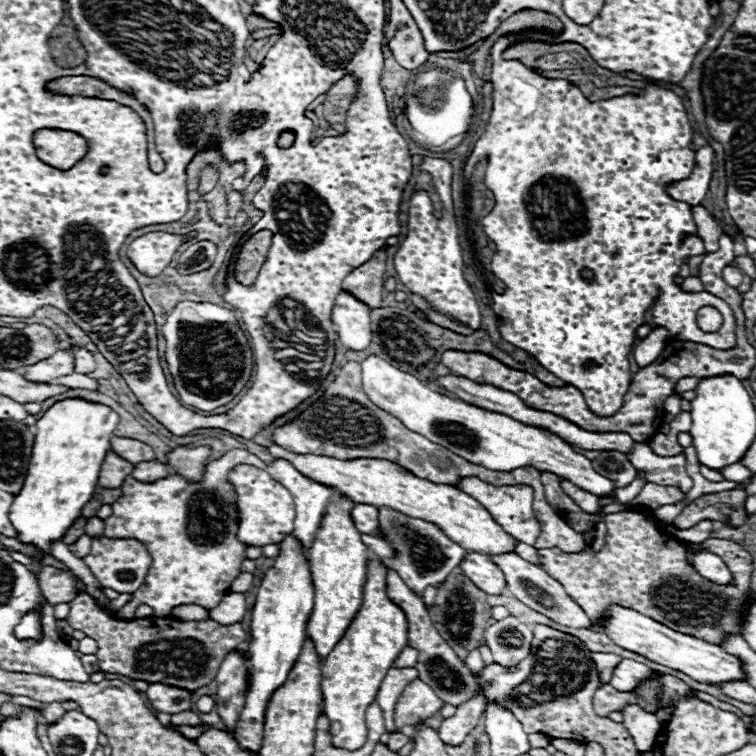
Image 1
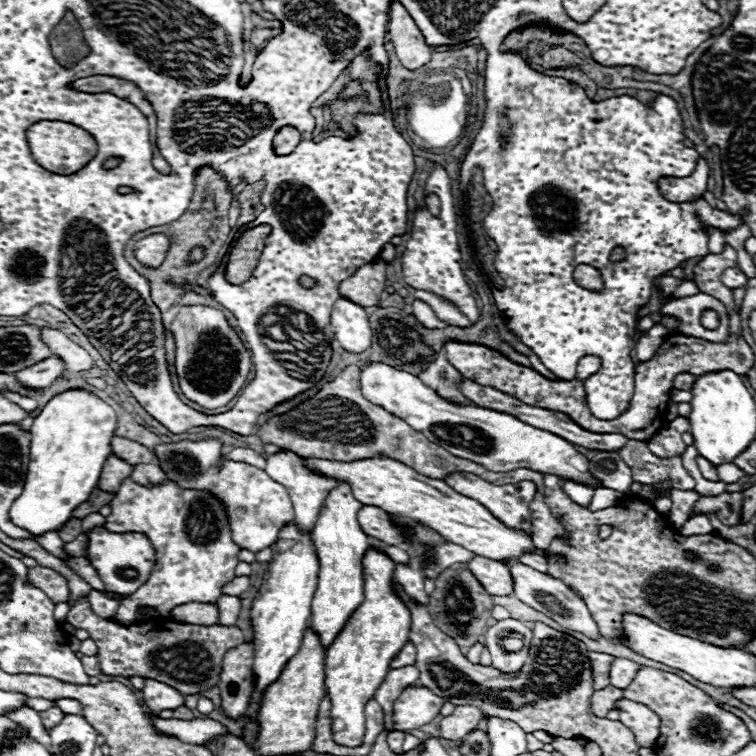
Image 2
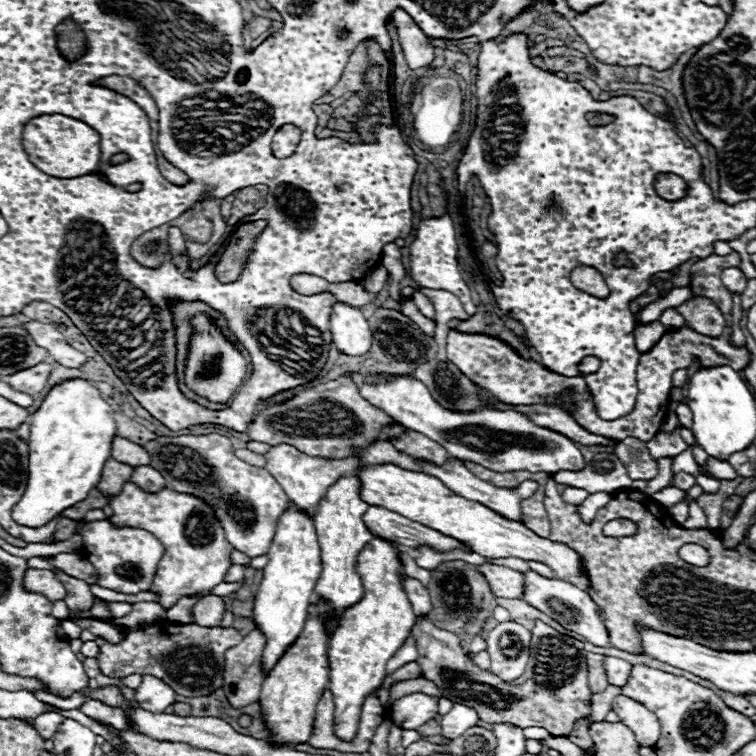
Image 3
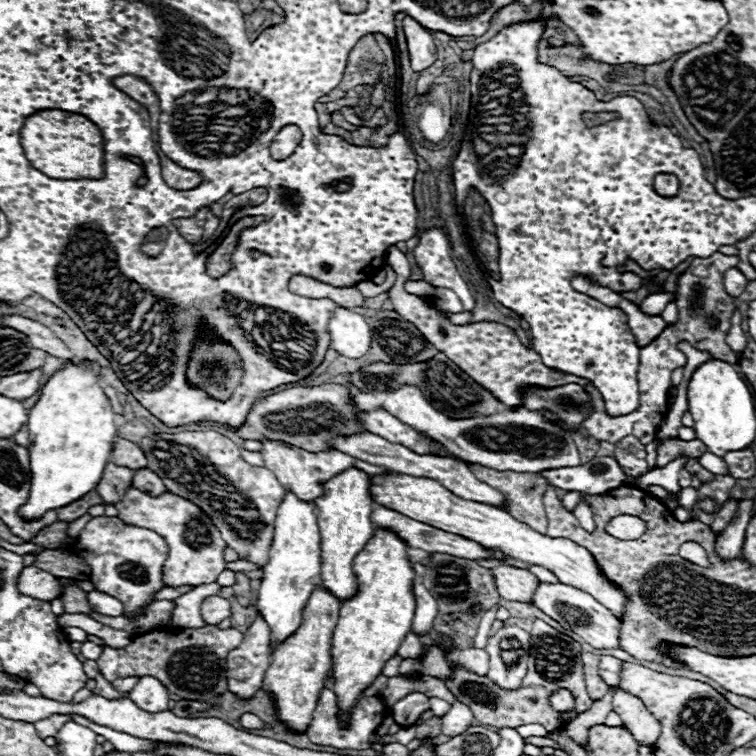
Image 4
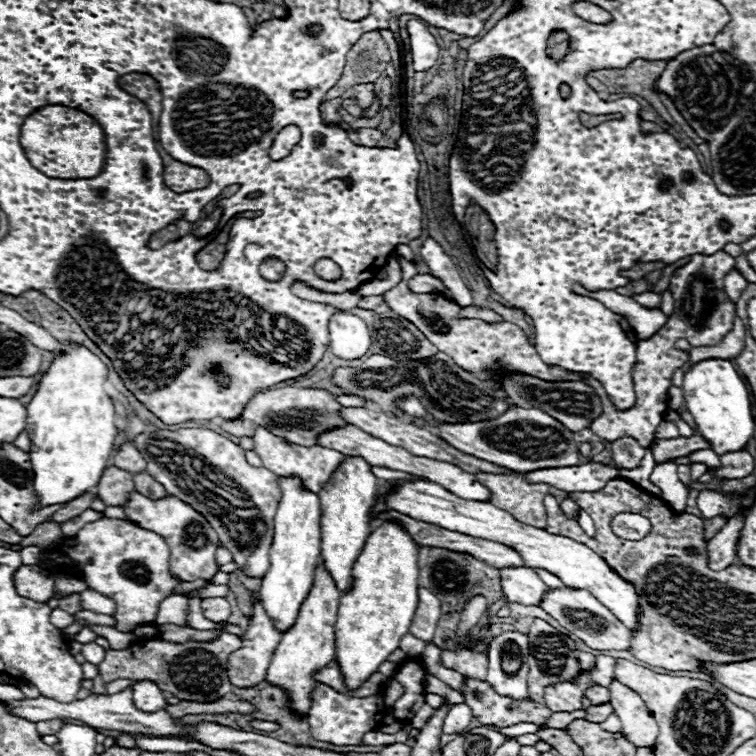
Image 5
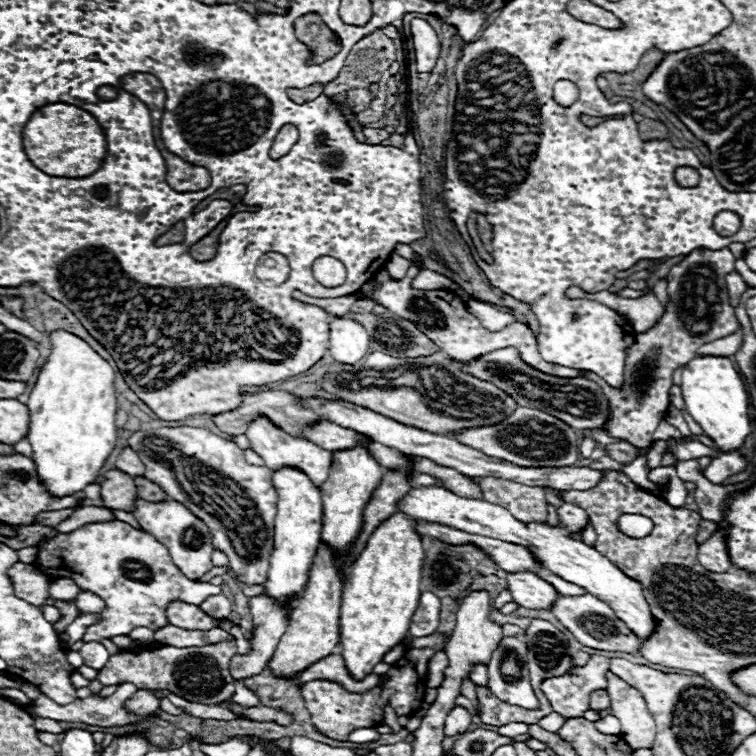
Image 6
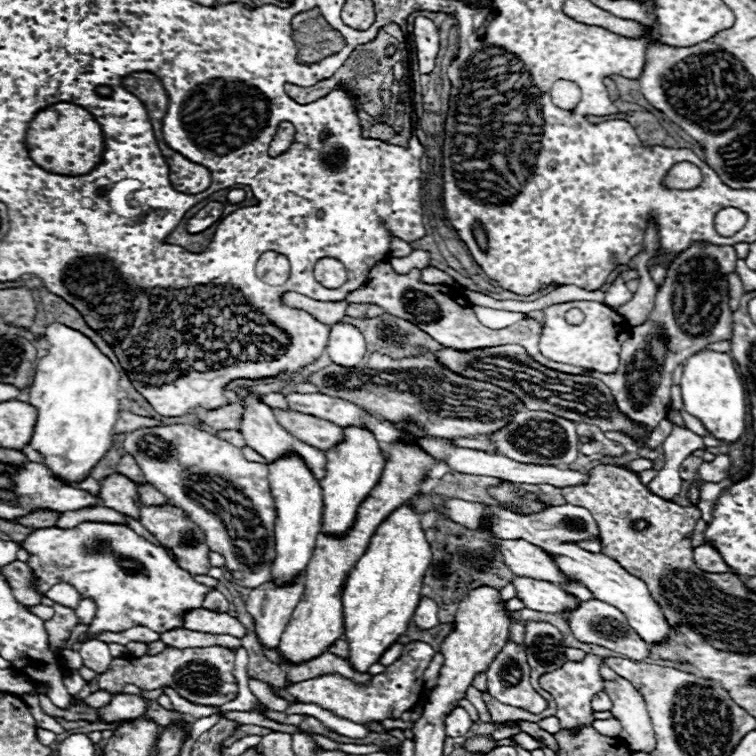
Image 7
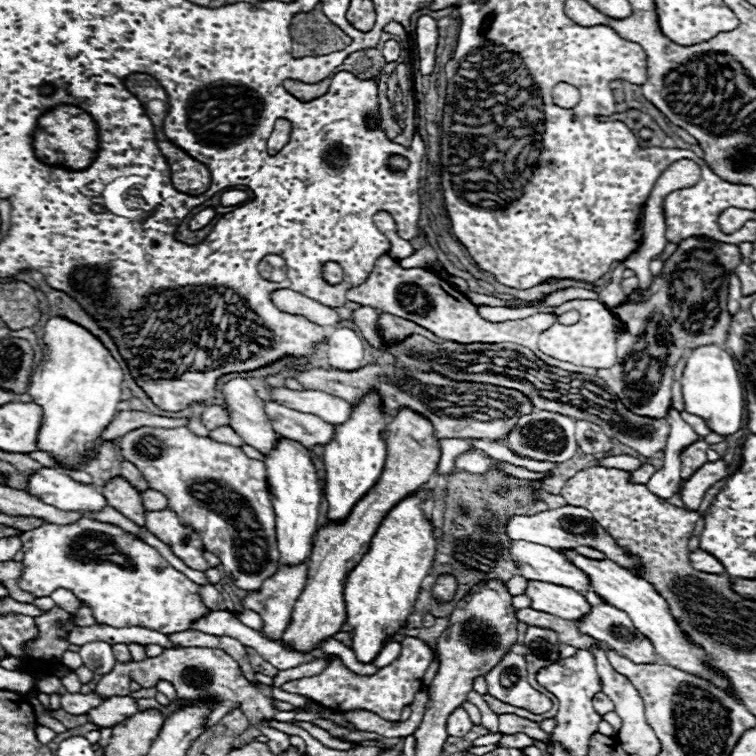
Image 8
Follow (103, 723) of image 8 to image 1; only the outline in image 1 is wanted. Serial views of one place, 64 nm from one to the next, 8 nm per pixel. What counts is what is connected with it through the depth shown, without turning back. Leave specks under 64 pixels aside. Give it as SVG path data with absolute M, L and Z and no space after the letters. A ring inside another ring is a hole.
M148 684L146 698L148 704L156 712L166 712L166 714L176 714L182 710L190 710L188 706L192 692L176 688L176 686L166 686L166 684Z

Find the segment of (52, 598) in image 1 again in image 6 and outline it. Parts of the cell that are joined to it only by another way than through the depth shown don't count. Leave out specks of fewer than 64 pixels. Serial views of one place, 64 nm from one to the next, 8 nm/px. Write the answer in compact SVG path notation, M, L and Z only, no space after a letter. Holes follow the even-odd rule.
M18 562L16 566L12 566L12 570L8 570L8 576L14 586L14 594L20 600L26 600L32 606L42 606L48 598L50 584L46 576L40 574L40 570L36 570L34 564Z

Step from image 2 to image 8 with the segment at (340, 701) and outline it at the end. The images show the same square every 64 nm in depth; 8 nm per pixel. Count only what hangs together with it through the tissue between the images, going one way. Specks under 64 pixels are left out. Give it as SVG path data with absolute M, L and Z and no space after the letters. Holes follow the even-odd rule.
M418 490L402 498L402 502L386 514L370 542L370 550L348 576L344 588L346 620L354 628L352 650L364 664L372 662L382 644L386 644L388 636L392 636L406 622L406 616L412 612L412 606L418 598L420 584L432 568L436 538L432 522L422 510L422 504L428 498L430 490Z

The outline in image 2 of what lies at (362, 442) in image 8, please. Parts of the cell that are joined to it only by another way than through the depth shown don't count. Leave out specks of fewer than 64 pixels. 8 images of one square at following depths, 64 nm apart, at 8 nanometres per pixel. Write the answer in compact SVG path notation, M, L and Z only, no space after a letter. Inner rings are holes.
M340 482L332 494L324 500L324 506L320 510L320 518L316 520L312 540L316 546L316 554L320 560L320 572L318 572L318 584L312 598L312 616L310 626L320 636L320 642L324 648L332 644L332 640L338 636L338 632L344 628L346 620L350 618L352 610L362 604L364 600L364 580L362 580L362 556L370 546L370 536L364 534L364 530L358 524L358 510L360 504L348 482Z

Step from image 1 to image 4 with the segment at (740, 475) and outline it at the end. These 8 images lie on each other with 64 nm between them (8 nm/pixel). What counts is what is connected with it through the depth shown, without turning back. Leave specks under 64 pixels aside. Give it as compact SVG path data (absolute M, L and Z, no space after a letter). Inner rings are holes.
M704 452L704 454L702 454L700 458L696 458L696 460L698 460L708 472L712 472L712 474L728 474L724 460L722 460L720 456L712 454L712 452Z

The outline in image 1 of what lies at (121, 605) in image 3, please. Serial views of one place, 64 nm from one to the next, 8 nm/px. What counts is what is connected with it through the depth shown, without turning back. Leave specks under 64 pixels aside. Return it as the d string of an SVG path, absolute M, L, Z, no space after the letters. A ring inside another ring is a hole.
M234 448L210 462L202 484L190 484L176 474L154 484L142 484L132 476L122 482L122 496L112 504L112 516L104 520L104 534L108 538L136 538L144 542L152 556L152 566L144 586L118 610L116 618L132 620L140 604L154 608L154 616L170 616L170 610L180 604L214 608L228 594L228 586L240 574L246 550L236 538L236 494L230 486L220 486L220 482L226 482L228 470L236 464L266 468L252 452Z

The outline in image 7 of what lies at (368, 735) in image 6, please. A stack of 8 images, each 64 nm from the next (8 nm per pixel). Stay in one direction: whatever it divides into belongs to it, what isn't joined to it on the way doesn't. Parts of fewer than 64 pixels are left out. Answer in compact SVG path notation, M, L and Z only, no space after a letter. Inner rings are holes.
M302 702L294 703L290 705L284 713L286 715L303 714L313 716L328 728L349 738L362 739L370 733L365 726L339 718L315 704L306 704Z

